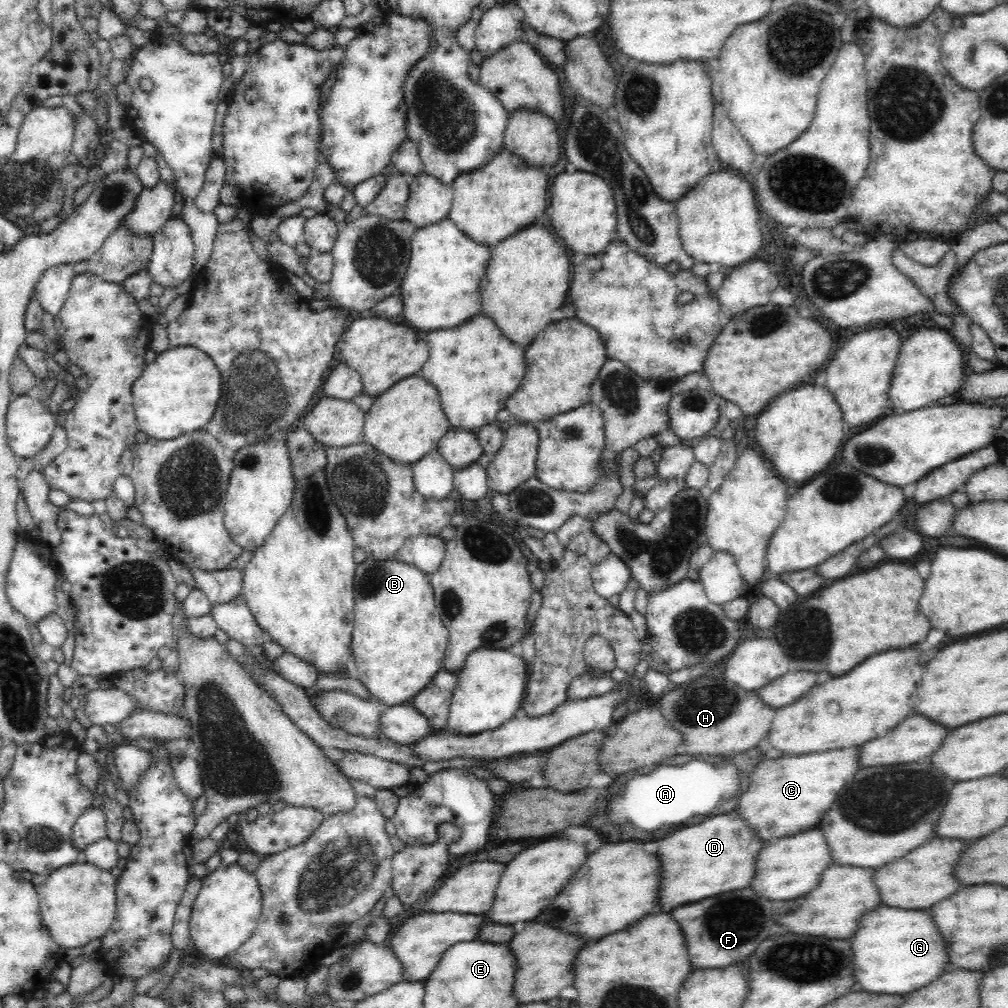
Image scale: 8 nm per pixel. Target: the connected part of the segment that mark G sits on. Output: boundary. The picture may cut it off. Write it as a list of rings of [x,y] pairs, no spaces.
[[[880,905],[864,914],[852,936],[854,978],[876,994],[908,994],[940,978],[950,964],[942,933],[932,920],[929,910],[904,910],[897,906]]]

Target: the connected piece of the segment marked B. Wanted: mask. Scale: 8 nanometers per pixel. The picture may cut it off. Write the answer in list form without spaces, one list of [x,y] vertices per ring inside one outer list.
[[[367,558],[354,570],[354,624],[351,635],[351,649],[354,666],[359,679],[369,690],[374,700],[381,700],[386,706],[404,704],[416,696],[442,668],[444,652],[448,646],[448,630],[440,622],[435,608],[435,592],[428,575],[416,566],[397,560]]]

